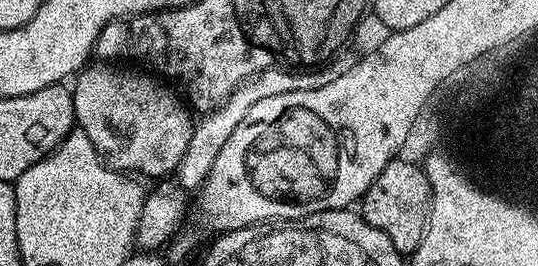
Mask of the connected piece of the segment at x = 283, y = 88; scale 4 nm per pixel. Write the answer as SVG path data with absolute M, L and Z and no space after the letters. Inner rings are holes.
M271 66L266 71L247 80L245 84L239 84L234 93L215 112L203 115L195 123L192 142L188 142L188 150L182 161L178 163L177 183L187 190L201 189L206 175L212 170L212 162L216 162L216 154L220 154L220 150L228 142L228 138L232 138L232 132L236 130L236 126L240 126L240 122L244 122L252 105L266 98L272 98L274 94L288 94L296 90L316 90L318 85L319 81L313 80L307 72L282 74L278 68Z

